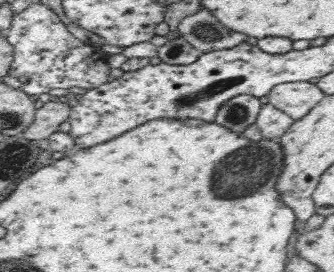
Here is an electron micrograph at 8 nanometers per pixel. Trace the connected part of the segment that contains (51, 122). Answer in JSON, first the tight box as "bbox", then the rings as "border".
{"bbox":[21,98,70,141],"border":[[[52,98],[35,111],[31,126],[25,128],[21,134],[30,141],[48,139],[54,132],[59,131],[59,126],[67,124],[70,110],[67,100]]]}

